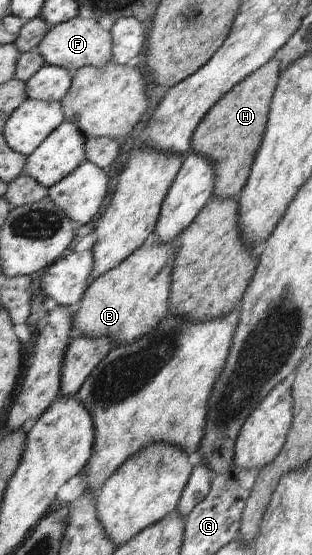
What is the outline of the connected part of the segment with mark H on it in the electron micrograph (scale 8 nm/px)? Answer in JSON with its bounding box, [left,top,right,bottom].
[189,56,280,199]

